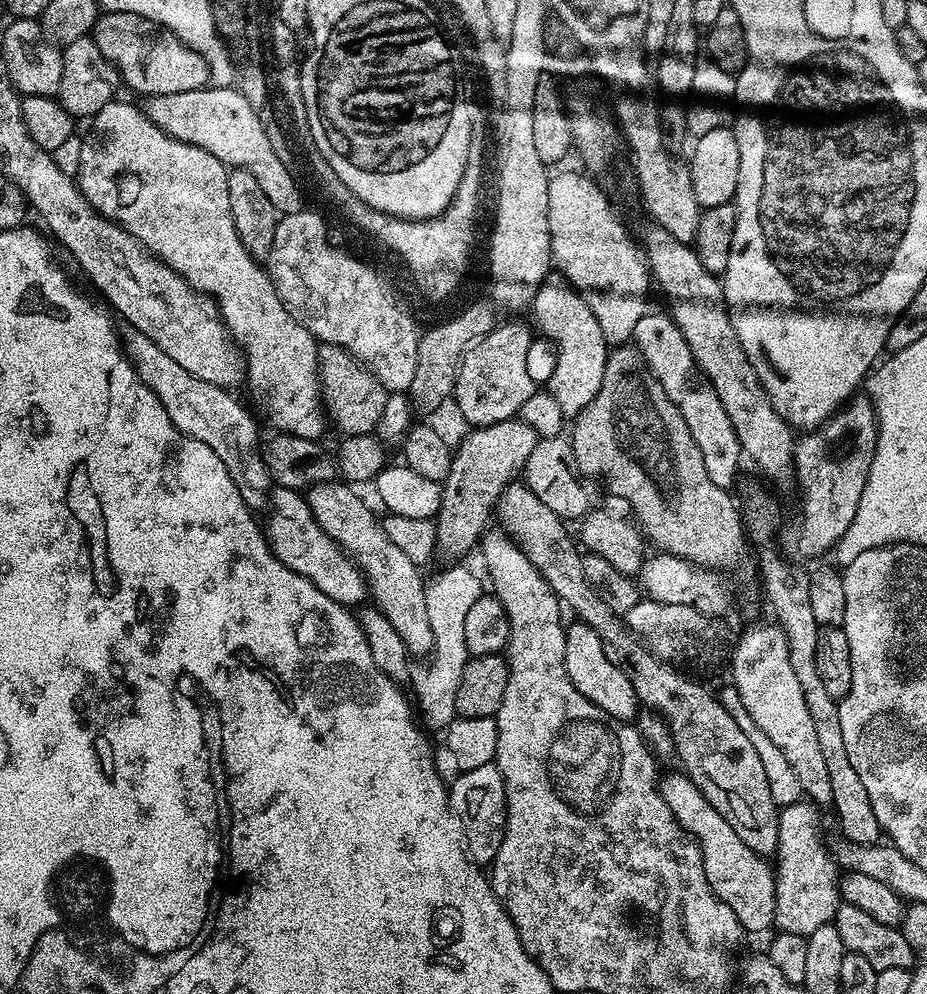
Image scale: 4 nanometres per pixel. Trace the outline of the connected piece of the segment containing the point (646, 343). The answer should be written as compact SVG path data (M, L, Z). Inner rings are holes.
M649 310L642 318L638 318L638 326L634 326L632 340L635 347L640 349L650 371L658 378L662 390L666 390L670 402L674 402L682 418L686 418L686 426L690 426L690 434L694 434L694 442L698 442L698 450L702 450L702 458L706 462L710 478L714 478L718 486L731 489L738 480L736 466L742 461L738 434L730 422L726 406L722 406L718 394L712 388L712 383L696 365L696 359L680 325L671 315L663 316L660 312Z

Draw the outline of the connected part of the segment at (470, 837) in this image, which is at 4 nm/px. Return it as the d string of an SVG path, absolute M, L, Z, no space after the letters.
M495 763L460 772L457 777L450 784L450 803L464 830L466 851L477 866L491 865L492 859L498 854L498 846L502 846L508 817L508 795L504 789L504 779Z

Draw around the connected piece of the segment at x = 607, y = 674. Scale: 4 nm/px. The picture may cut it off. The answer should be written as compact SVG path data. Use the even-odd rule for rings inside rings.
M584 622L580 624L568 624L564 637L566 638L566 674L578 686L578 690L594 706L606 710L614 718L625 722L632 722L637 719L636 711L642 708L639 697L636 696L634 686L630 682L628 673L612 659L609 649L600 638L599 631Z

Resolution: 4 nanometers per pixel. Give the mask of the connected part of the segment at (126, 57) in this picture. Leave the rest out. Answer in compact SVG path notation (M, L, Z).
M101 11L90 35L98 50L102 50L119 72L121 81L145 95L180 94L209 83L208 67L202 54L183 44L169 28L163 28L150 18L142 18L142 14Z

